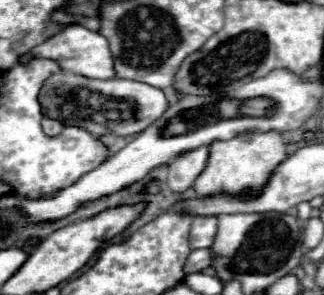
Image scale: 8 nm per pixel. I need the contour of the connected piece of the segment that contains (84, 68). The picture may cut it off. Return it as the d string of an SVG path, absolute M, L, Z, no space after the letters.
M72 25L64 31L60 31L58 35L50 37L46 43L34 47L30 53L26 53L24 57L20 57L20 63L28 63L32 57L48 57L60 63L60 67L64 71L72 71L76 75L84 75L90 79L114 79L116 71L114 71L114 59L108 47L108 39L100 33L88 31L82 25Z

